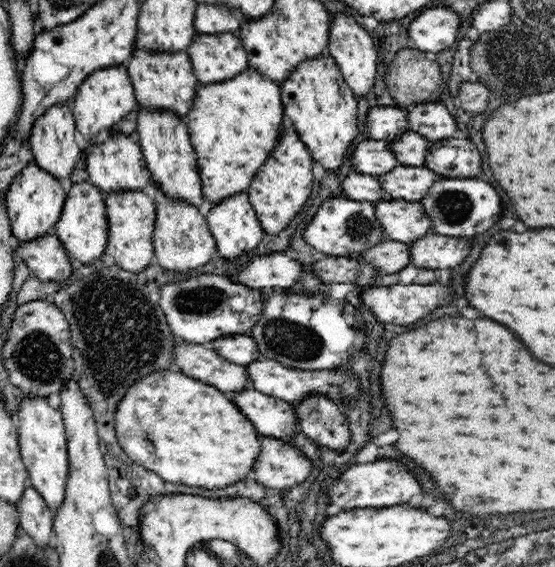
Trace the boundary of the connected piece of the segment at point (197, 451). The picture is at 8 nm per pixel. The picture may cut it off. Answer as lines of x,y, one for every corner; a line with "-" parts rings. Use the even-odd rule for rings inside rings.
177,369
161,370
160,372
154,372
154,374
148,374
144,380
140,380
138,384
134,384
134,388
130,388
130,390
126,392
126,396
122,398
122,402
118,404
118,410
116,410
116,432
120,446
124,448
124,452
126,452
134,462
138,462
140,466
144,466
146,470
158,472
158,476
166,482
172,482
172,484
182,483
186,484
186,486
192,486
192,488
218,490
226,488
234,484
234,482
244,480
244,476
254,468
256,458
258,458
261,453
260,434
255,429
251,420
247,419
247,416
238,408
238,405
232,398
230,398
228,394
217,390
217,388
209,384
204,384
201,380
186,376

